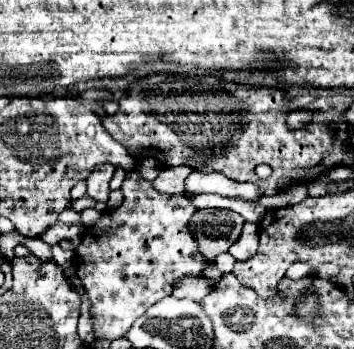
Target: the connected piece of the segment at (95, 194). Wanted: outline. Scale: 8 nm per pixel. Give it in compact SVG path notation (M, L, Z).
M97 164L87 178L87 194L97 202L107 202L109 198L109 182L113 178L113 164Z

